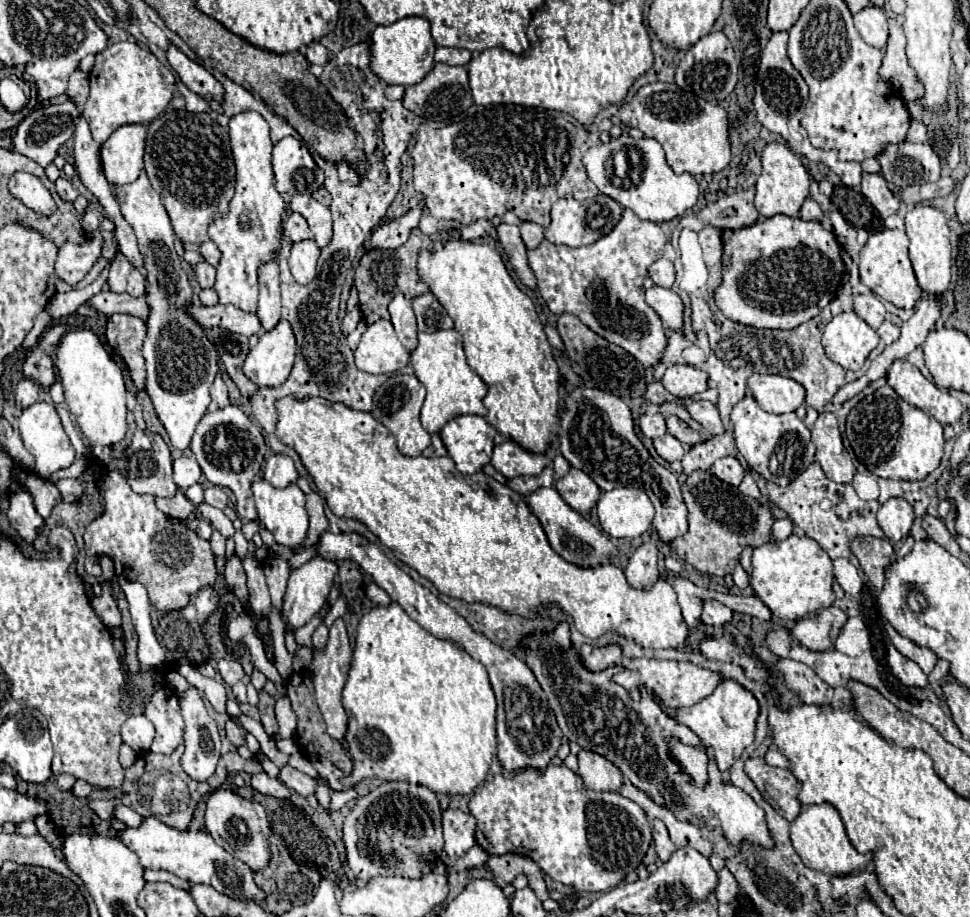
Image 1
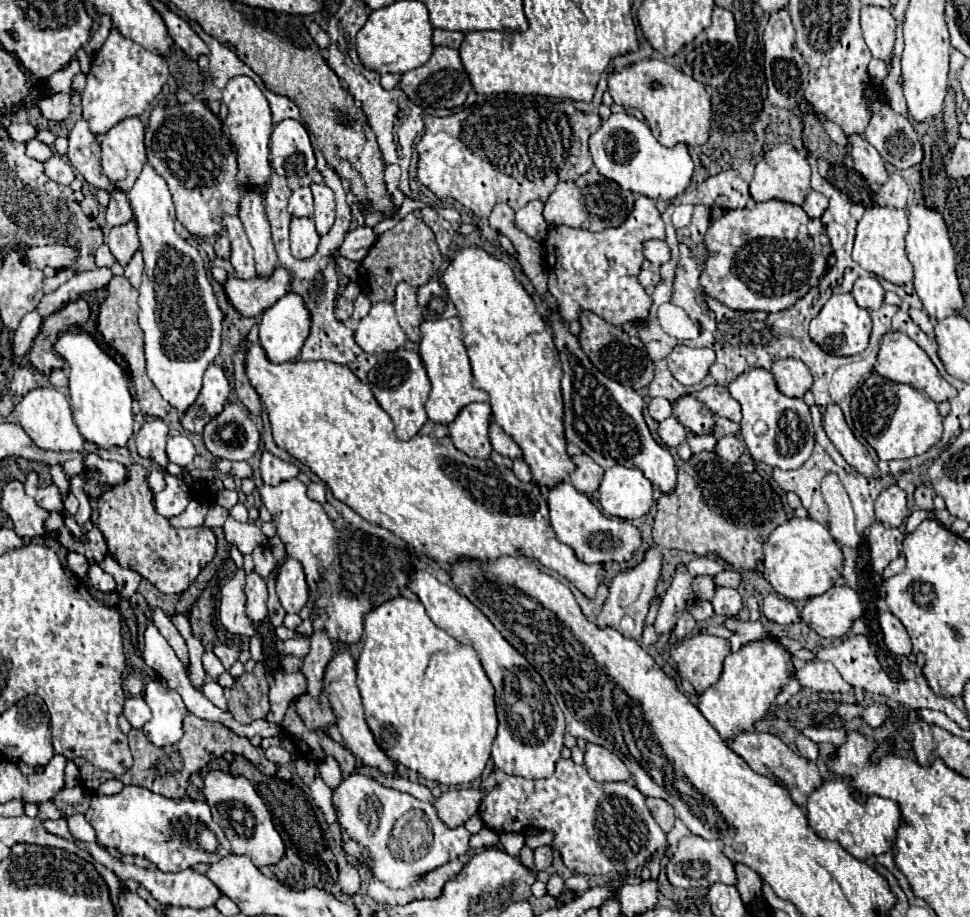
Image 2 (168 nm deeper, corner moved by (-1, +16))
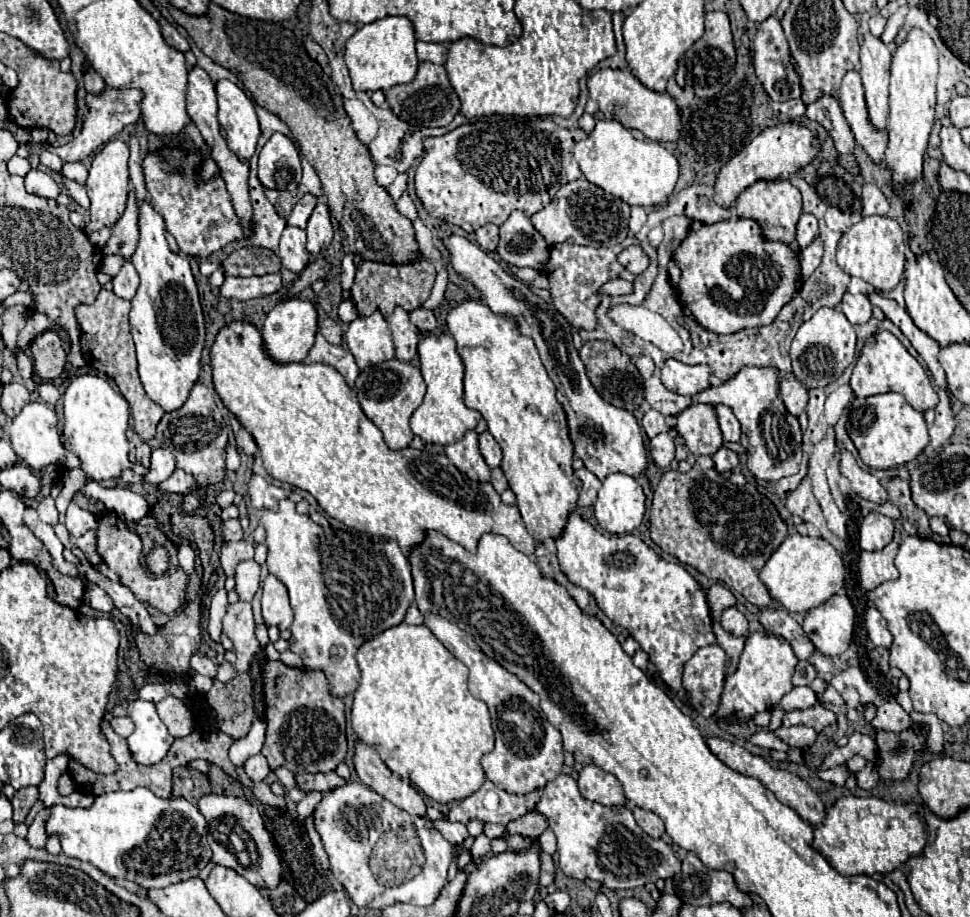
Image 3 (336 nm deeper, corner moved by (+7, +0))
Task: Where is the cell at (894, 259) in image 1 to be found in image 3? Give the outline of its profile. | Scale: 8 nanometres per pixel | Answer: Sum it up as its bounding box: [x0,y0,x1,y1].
[837,216,905,292]

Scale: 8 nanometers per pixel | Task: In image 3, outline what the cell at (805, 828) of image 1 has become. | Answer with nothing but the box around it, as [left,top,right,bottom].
[813,796,927,876]

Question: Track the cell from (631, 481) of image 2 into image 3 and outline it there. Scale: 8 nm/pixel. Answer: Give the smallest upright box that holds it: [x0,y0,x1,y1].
[595,474,645,534]

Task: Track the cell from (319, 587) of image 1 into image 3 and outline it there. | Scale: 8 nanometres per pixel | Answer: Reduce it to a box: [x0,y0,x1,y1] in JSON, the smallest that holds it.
[261,574,293,630]

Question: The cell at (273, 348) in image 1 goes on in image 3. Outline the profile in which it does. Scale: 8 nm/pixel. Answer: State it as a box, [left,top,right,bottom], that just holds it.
[261,298,317,364]

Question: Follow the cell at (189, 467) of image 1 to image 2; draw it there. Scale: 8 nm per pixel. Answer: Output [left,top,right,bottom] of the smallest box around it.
[167,434,195,466]

